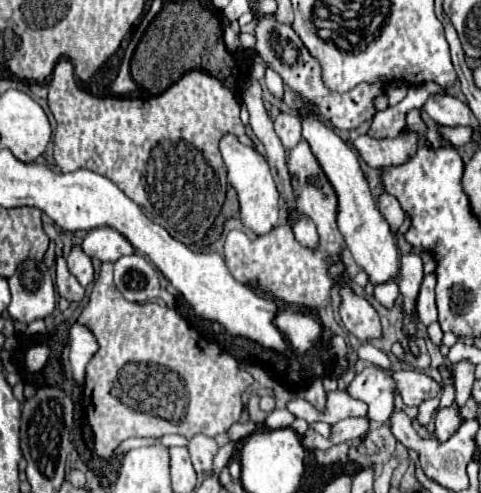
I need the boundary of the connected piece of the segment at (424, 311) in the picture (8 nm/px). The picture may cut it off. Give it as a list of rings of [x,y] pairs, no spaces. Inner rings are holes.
[[[428,274],[420,286],[420,294],[416,298],[416,308],[414,308],[414,314],[416,318],[424,324],[424,326],[430,326],[432,322],[438,320],[438,314],[436,314],[436,304],[434,304],[434,286],[436,286],[436,276],[434,274]]]

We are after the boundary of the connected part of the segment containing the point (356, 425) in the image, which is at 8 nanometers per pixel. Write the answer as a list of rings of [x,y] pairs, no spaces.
[[[346,418],[338,424],[332,426],[332,436],[330,440],[334,444],[340,444],[340,442],[350,442],[350,440],[358,440],[362,436],[368,434],[368,428],[370,428],[370,420],[368,418]]]

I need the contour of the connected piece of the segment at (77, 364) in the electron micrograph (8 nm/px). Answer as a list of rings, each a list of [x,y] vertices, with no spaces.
[[[74,322],[70,328],[70,364],[74,370],[74,380],[78,384],[84,382],[84,368],[90,362],[90,358],[98,350],[98,340],[90,332],[88,326]]]

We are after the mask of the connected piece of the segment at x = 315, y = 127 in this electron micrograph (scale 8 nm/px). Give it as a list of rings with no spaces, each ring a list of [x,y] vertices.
[[[300,100],[300,102],[302,102],[302,106],[296,108],[296,114],[302,120],[302,136],[310,144],[312,154],[316,156],[320,168],[324,170],[328,182],[332,184],[332,188],[336,192],[338,230],[344,236],[346,246],[350,248],[356,264],[366,270],[372,284],[386,282],[390,278],[396,280],[398,270],[400,270],[396,240],[394,240],[394,234],[390,232],[386,218],[382,216],[382,212],[376,206],[376,200],[374,200],[370,186],[368,186],[368,180],[360,168],[356,150],[352,146],[348,146],[330,126],[326,126],[322,122],[322,118],[318,116],[318,108],[312,102],[306,102],[306,100]]]

